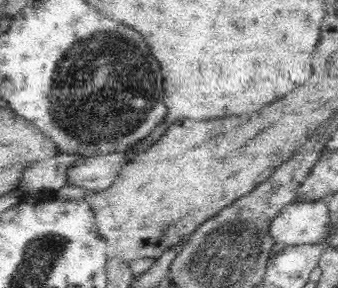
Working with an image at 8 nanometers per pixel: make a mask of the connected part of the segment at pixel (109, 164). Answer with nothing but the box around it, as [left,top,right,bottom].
[65,145,135,192]

